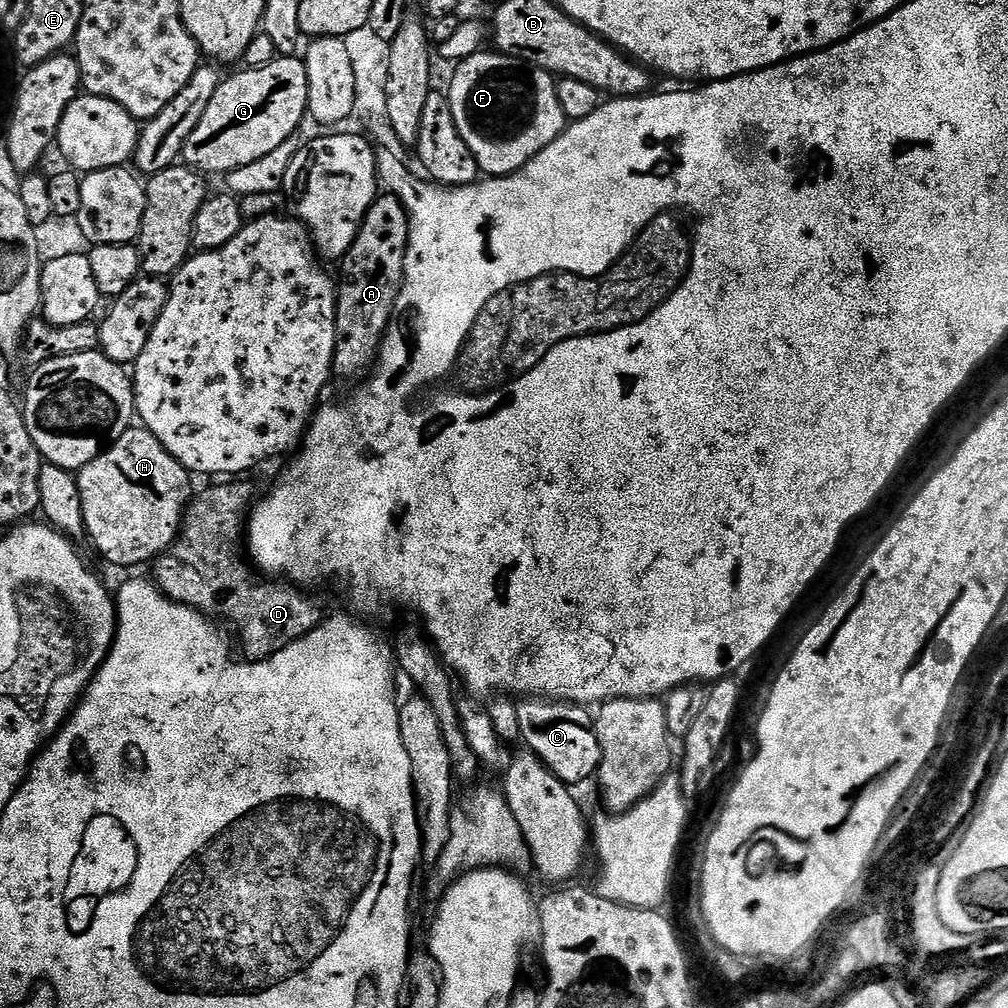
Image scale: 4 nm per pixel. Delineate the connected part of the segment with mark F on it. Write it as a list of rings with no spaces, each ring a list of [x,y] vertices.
[[[495,50],[478,51],[457,63],[457,74],[446,95],[458,126],[458,134],[462,134],[462,142],[470,146],[470,154],[474,154],[481,173],[493,177],[517,172],[564,132],[566,121],[562,102],[558,102],[556,82],[557,77],[544,68],[536,68],[525,60],[505,56]]]

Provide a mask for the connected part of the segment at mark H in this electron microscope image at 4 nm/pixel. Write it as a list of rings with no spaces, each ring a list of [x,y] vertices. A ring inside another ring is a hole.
[[[143,426],[127,428],[114,443],[109,444],[99,456],[95,456],[85,468],[79,469],[75,477],[81,492],[82,514],[84,515],[87,539],[112,564],[120,568],[136,568],[155,561],[176,543],[184,523],[184,509],[193,495],[193,477]]]

